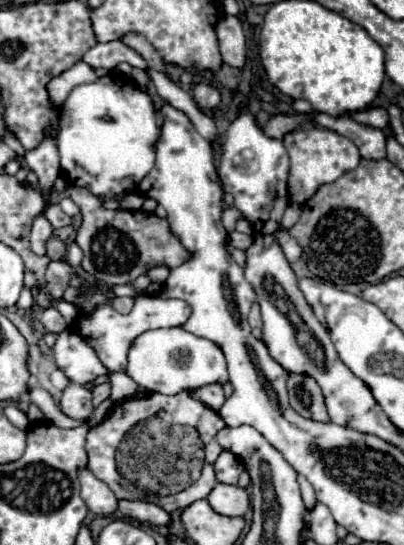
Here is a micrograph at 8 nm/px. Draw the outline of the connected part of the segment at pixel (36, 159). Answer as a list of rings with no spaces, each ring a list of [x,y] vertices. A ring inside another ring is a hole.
[[[49,127],[45,129],[45,137],[41,139],[41,143],[35,149],[25,151],[23,159],[25,159],[27,167],[37,173],[39,187],[41,187],[43,195],[47,197],[53,189],[53,181],[61,173],[59,153],[57,153],[57,139],[53,137],[53,131]]]

